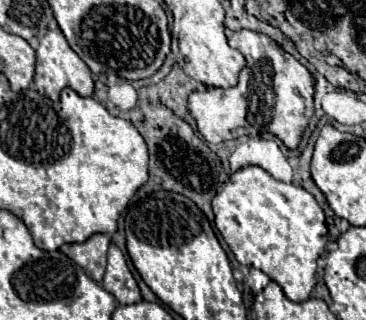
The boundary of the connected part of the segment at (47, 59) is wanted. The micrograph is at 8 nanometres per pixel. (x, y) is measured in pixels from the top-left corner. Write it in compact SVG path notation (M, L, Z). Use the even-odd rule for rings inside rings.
M52 30L46 32L40 40L40 46L36 50L36 76L34 76L34 84L38 86L38 78L44 90L44 96L48 96L50 100L56 102L56 98L60 96L62 88L72 88L74 92L78 92L80 96L92 96L94 92L94 82L92 82L92 72L90 68L84 64L84 60L68 46L64 34L60 30Z

